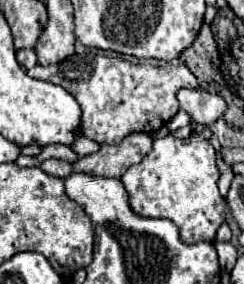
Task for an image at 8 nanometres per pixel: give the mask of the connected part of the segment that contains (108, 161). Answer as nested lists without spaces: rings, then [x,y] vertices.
[[[132,133],[118,145],[102,145],[98,153],[82,157],[78,163],[68,163],[64,159],[46,159],[40,169],[48,175],[66,179],[70,173],[86,173],[92,177],[122,177],[124,171],[142,161],[142,157],[152,149],[152,137],[144,133]]]

